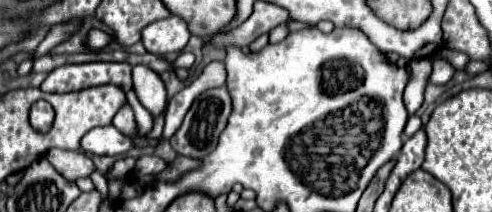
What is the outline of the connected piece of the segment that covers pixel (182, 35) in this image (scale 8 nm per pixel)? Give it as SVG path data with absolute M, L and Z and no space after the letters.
M168 16L164 20L156 20L152 26L142 30L142 44L150 54L164 56L170 52L182 52L188 44L190 32L182 18Z

